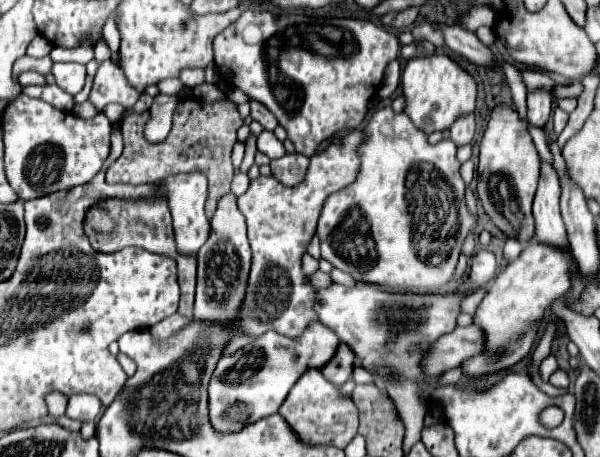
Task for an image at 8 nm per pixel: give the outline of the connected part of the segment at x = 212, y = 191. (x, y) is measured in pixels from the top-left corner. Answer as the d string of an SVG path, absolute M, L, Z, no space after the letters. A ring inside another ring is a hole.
M186 98L178 104L174 112L174 124L168 138L160 144L150 144L142 136L144 122L148 114L128 116L120 130L124 136L122 156L108 168L108 184L142 184L142 182L162 182L168 176L180 172L202 172L208 178L208 197L205 213L211 219L222 194L230 192L230 182L234 168L230 162L230 152L236 142L236 130L242 126L242 118L232 104L206 104L200 98Z

